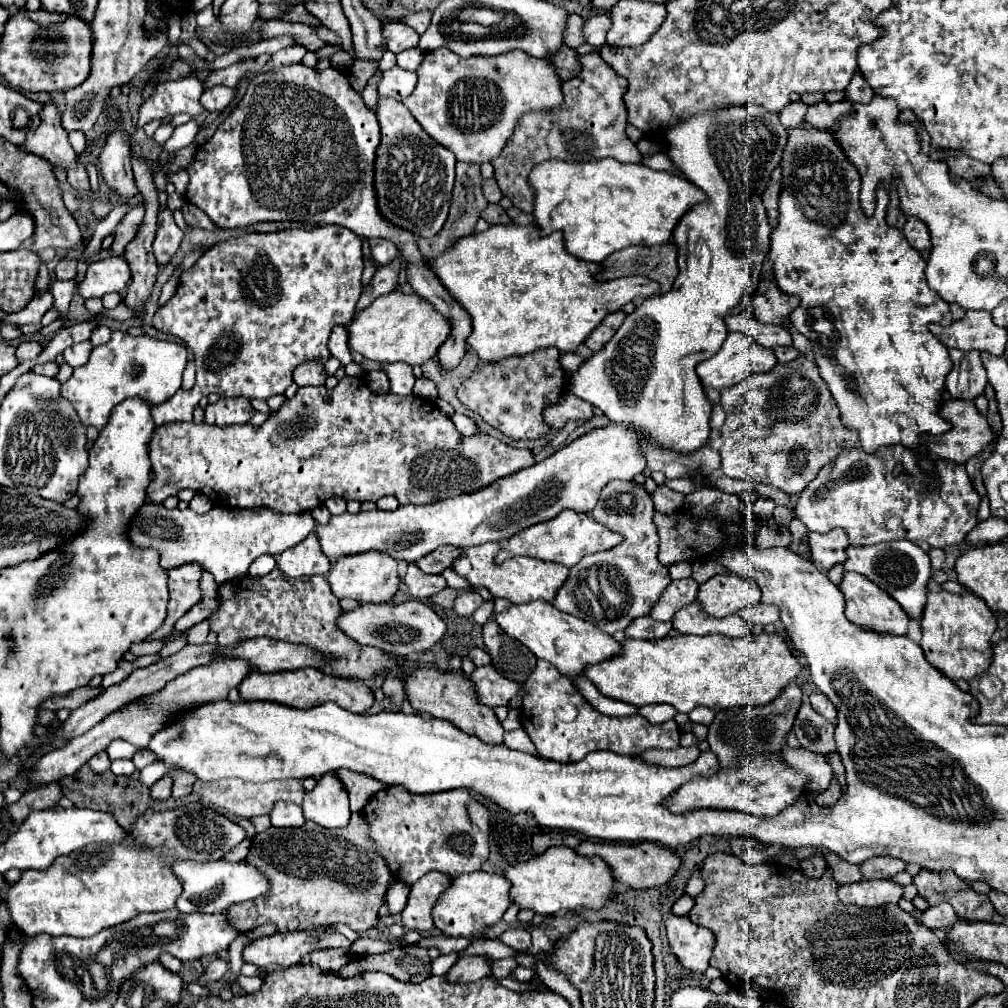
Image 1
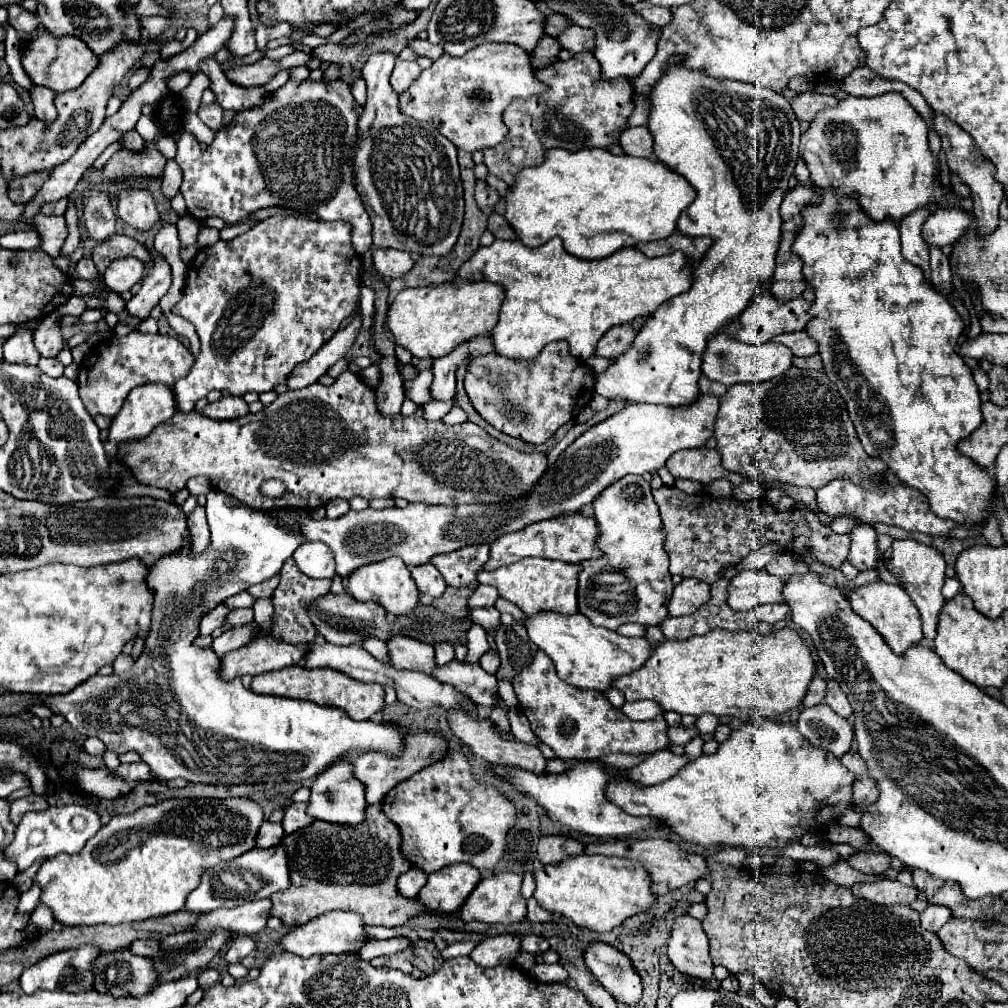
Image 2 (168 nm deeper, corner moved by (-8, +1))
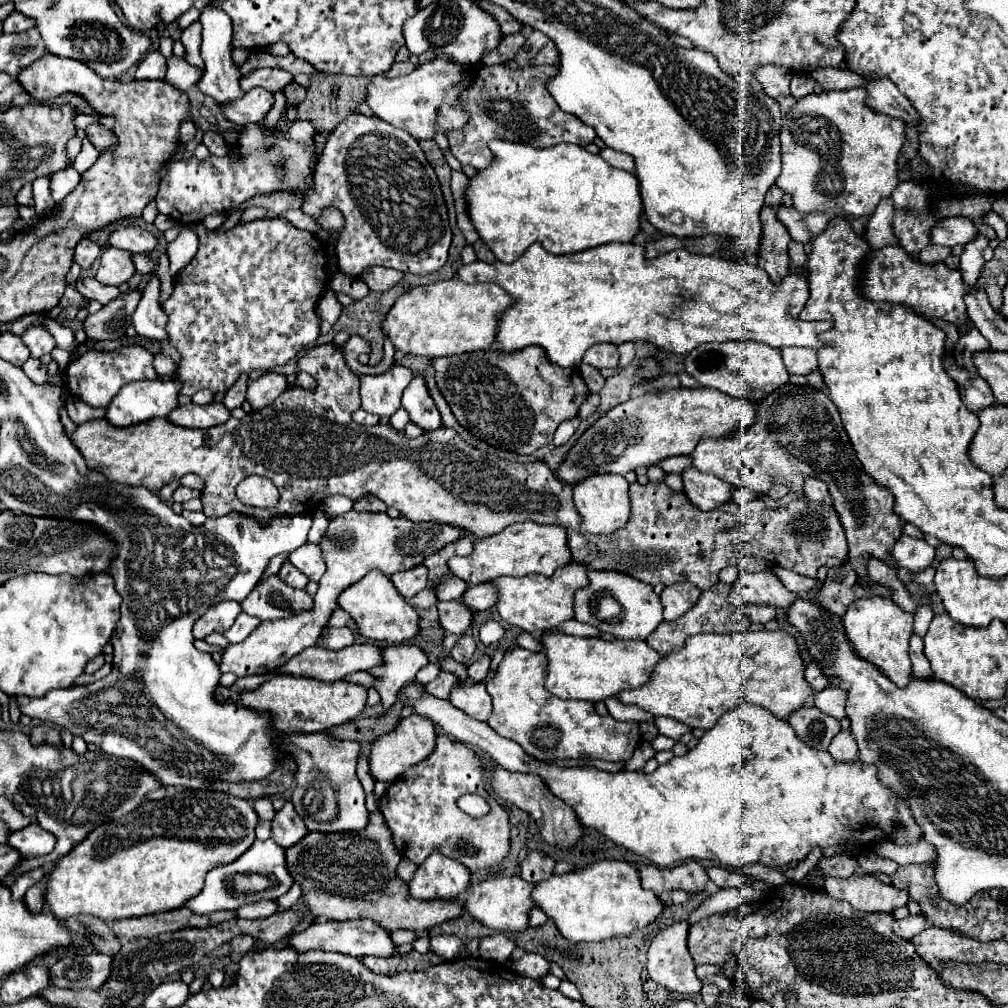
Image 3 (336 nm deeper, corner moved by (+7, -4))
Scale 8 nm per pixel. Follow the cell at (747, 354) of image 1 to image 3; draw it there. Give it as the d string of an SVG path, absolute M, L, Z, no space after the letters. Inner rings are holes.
M709 342L697 346L685 358L685 370L705 388L719 390L729 396L763 400L773 390L789 384L789 374L781 360L781 350L761 342Z

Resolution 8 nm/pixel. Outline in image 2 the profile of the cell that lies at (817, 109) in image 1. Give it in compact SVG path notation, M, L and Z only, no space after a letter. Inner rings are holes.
M800 93L798 99L792 101L792 109L796 117L804 123L810 123L826 107L828 107L828 97L816 93Z

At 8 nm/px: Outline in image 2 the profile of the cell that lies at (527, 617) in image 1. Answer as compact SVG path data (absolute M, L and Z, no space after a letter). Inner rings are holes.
M540 611L536 615L526 615L524 627L530 641L554 661L560 679L580 689L606 691L612 679L636 671L652 653L652 643L648 639L630 639L616 631L596 627L582 613L560 615L556 611Z

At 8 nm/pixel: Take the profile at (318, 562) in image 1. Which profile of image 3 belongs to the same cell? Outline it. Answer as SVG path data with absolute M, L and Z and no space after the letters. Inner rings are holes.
M303 544L301 548L297 548L291 556L289 556L291 564L295 564L309 580L319 582L319 578L325 572L325 560L321 556L321 548L319 544Z

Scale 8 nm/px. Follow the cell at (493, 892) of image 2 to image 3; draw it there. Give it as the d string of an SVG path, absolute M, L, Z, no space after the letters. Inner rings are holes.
M497 876L497 878L487 878L479 884L475 884L465 900L465 910L477 918L479 922L483 922L487 928L499 930L499 932L519 932L525 930L529 926L529 910L535 908L533 902L533 892L535 884L529 884L525 880L521 880L519 876Z

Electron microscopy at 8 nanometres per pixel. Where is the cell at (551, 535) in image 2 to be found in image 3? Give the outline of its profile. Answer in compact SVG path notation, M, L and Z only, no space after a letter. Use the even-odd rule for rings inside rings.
M521 522L511 524L503 532L497 532L493 536L475 540L473 552L469 556L453 556L449 558L449 570L459 576L463 582L475 586L493 582L501 576L529 576L529 574L541 574L551 576L555 568L565 566L571 562L569 548L567 548L567 536L565 530L559 526L541 526L535 522Z

